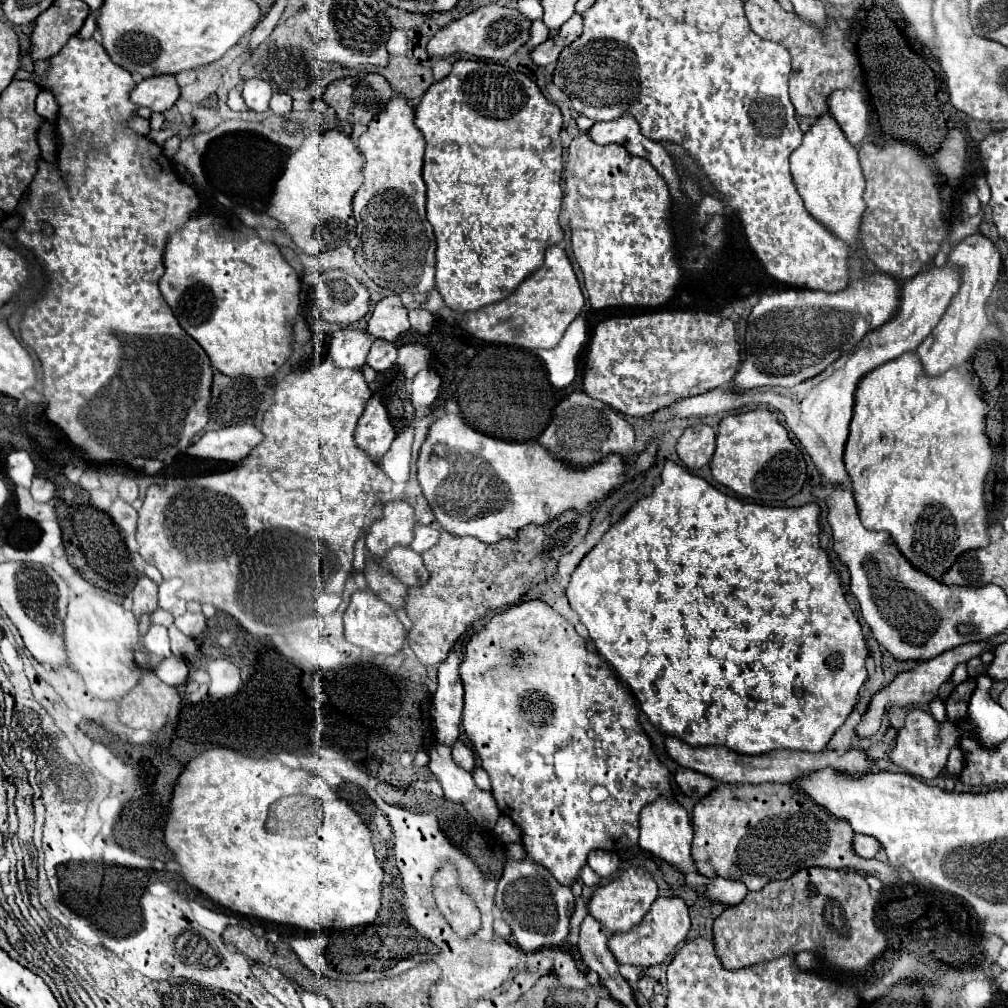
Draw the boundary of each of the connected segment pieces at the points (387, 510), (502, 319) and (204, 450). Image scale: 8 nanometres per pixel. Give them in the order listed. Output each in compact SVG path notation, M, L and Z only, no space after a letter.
M385 502L385 506L381 508L381 518L369 526L367 550L377 558L383 558L383 554L395 544L409 546L413 540L413 526L415 514L407 502Z
M551 246L545 252L543 266L531 274L513 294L501 302L463 314L459 326L487 344L505 344L521 350L553 348L561 340L569 322L579 316L583 304L585 298L565 250Z
M227 426L205 432L199 442L187 448L187 454L205 460L239 462L261 442L263 432L257 426Z

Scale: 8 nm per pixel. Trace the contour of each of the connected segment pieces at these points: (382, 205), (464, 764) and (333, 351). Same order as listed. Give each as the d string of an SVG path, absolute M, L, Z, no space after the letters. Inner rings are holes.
M393 94L385 110L379 112L359 136L359 150L365 156L363 184L353 198L353 214L357 220L357 238L361 244L355 248L355 260L365 270L365 274L381 288L389 288L395 294L403 292L429 292L435 286L435 236L433 226L425 214L425 182L421 178L423 168L423 134L413 124L415 110L409 106L409 100L403 94ZM393 244L399 244L399 250L393 250ZM403 250L415 250L415 258L403 256Z
M457 742L457 746L453 748L453 760L461 766L461 768L465 768L465 770L473 770L473 766L475 766L475 756L473 756L473 752L463 744L463 742Z
M341 328L333 332L329 342L329 358L339 368L361 368L371 348L371 338L355 328Z

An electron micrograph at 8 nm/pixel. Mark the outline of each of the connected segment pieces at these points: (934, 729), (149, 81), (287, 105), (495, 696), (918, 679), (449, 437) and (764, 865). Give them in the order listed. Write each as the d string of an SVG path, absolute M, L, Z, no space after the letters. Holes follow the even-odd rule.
M911 710L905 718L903 728L897 734L895 748L891 752L891 760L901 766L905 772L919 776L923 780L931 780L939 776L947 764L947 756L951 748L959 746L957 726L951 722L937 722L929 712L923 710Z
M155 76L141 80L129 94L135 106L149 108L151 112L169 110L179 98L179 86L175 76Z
M273 94L271 98L271 110L277 114L277 116L285 116L287 112L291 112L291 96L287 94Z
M541 600L521 602L517 606L511 606L509 610L501 612L501 614L495 614L481 632L477 632L469 638L469 642L465 646L465 660L459 666L459 674L461 674L461 680L463 680L463 688L465 688L463 728L465 728L471 744L473 744L473 750L481 758L481 766L487 770L487 774L491 778L491 790L493 790L493 796L497 800L501 814L509 816L521 828L523 848L533 862L545 866L553 874L553 878L557 878L557 882L561 886L573 886L581 878L581 870L587 864L587 856L591 852L595 852L595 850L623 852L627 848L639 846L637 844L639 842L639 812L641 812L643 806L655 802L659 796L661 798L673 798L675 796L671 772L657 758L653 748L649 746L649 738L647 738L647 734L645 734L645 730L639 722L639 712L633 706L635 700L629 694L629 690L625 690L625 686L613 676L607 662L599 654L587 650L587 640L575 632L573 624L567 618L557 614L551 606L547 606ZM531 696L543 698L543 706L541 706L539 712L525 708L525 702L529 702Z
M987 640L961 644L961 646L957 646L957 648L951 648L951 650L943 652L943 654L939 654L939 656L935 656L935 658L927 660L927 662L917 664L913 670L907 670L907 672L897 674L897 676L895 676L889 684L885 684L879 692L875 692L875 694L871 696L869 708L867 708L867 712L861 716L859 726L855 728L855 736L857 736L857 738L871 738L871 736L879 730L879 726L881 726L881 718L883 718L883 714L887 712L887 708L889 708L889 706L929 704L929 702L937 696L939 686L941 686L943 682L947 682L947 680L949 680L949 676L953 674L953 670L955 670L955 666L957 666L957 664L961 664L961 662L969 662L971 658L977 658L977 656L981 656L983 652L989 652L989 650L993 650L993 644L991 644L991 642L987 642Z
M445 412L429 426L417 460L417 480L439 526L445 532L459 536L469 534L483 542L497 542L503 536L515 538L513 534L527 524L545 524L569 508L585 510L593 500L601 502L613 488L621 486L625 476L637 476L647 470L653 464L655 450L657 444L651 444L645 454L639 454L629 466L623 466L619 456L607 456L603 462L587 470L577 470L553 458L537 442L503 442L469 428L457 412Z
M719 784L705 798L701 798L693 808L693 846L691 856L697 864L697 870L705 876L719 874L723 878L741 880L749 890L761 890L767 882L787 880L797 870L821 866L821 868L841 868L841 870L857 870L865 874L873 874L881 878L885 886L901 884L897 870L875 860L875 858L859 858L855 850L851 850L851 840L855 832L847 822L839 822L839 818L831 818L823 806L811 802L811 798L801 796L797 788L791 784Z

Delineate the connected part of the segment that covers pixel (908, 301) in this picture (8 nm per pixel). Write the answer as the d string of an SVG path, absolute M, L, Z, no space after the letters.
M943 266L943 268L929 268L909 282L901 286L901 296L899 296L899 306L895 316L885 322L883 326L867 332L867 336L849 352L839 356L833 366L827 366L823 374L817 374L815 378L809 378L807 382L799 382L793 388L781 388L781 386L765 386L765 388L755 388L749 392L737 392L731 388L725 390L709 390L699 396L691 398L681 398L675 404L661 408L653 414L655 422L667 422L675 418L691 418L691 416L711 416L719 414L725 410L733 410L745 404L763 404L779 410L785 414L787 426L793 430L795 438L801 442L805 452L811 456L815 468L823 476L827 484L843 484L849 486L851 478L845 470L843 462L843 450L845 442L849 436L849 422L853 416L853 392L857 382L873 368L879 364L885 364L903 352L911 352L931 334L931 330L937 326L941 320L945 308L949 306L951 298L959 290L959 274L953 266Z

